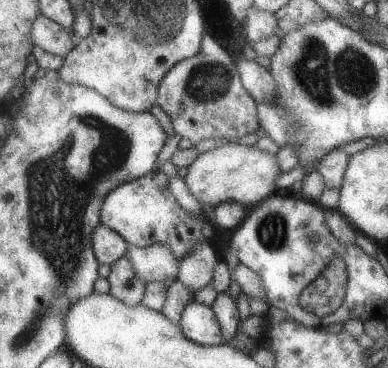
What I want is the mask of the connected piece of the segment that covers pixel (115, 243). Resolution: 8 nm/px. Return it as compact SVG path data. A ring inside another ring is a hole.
M100 223L92 233L92 246L99 264L111 266L125 256L129 244L120 234Z

